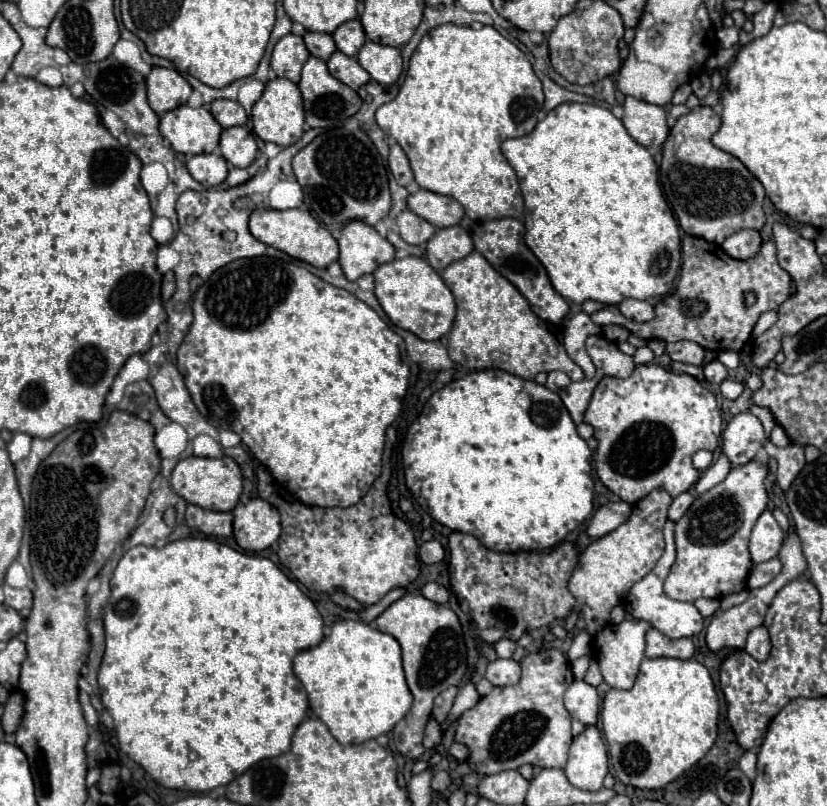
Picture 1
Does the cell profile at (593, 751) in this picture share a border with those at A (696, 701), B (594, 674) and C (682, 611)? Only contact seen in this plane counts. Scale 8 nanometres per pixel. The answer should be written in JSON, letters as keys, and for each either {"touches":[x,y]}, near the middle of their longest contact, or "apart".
{"A":{"touches":[606,747]},"B":"apart","C":"apart"}

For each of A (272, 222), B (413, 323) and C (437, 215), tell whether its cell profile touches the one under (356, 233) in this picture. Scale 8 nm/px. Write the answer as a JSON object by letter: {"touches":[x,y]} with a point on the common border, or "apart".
{"A":{"touches":[338,249]},"B":{"touches":[382,264]},"C":"apart"}

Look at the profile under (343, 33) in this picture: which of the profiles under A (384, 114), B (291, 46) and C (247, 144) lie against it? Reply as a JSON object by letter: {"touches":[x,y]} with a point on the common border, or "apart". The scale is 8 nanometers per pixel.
{"A":"apart","B":"apart","C":"apart"}

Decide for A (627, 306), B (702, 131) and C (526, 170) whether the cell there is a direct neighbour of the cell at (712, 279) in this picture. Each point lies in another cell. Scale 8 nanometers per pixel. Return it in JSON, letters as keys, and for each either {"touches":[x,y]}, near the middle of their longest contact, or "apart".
{"A":{"touches":[635,320]},"B":{"touches":[702,239]},"C":{"touches":[679,268]}}

